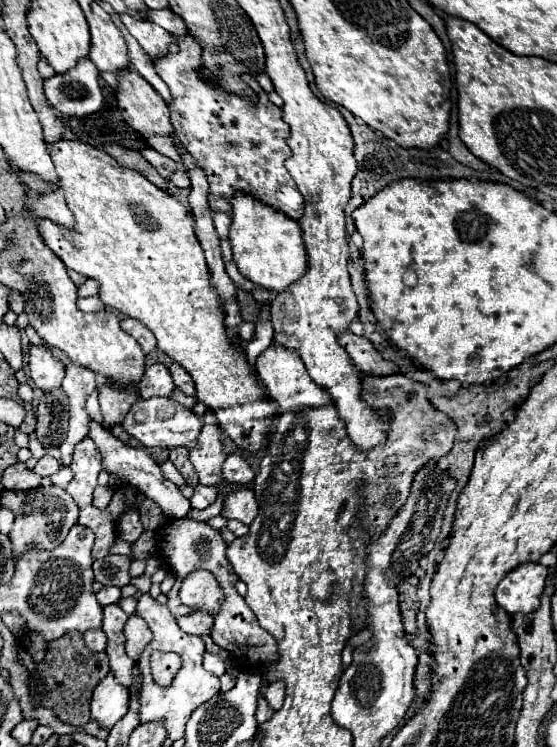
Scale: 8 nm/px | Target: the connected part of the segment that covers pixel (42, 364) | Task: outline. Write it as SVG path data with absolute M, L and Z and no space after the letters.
M31 346L29 348L29 372L35 386L43 392L51 392L61 386L65 376L65 366L53 358L47 346Z

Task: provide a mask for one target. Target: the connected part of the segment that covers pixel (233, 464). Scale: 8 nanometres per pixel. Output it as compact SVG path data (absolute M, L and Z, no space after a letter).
M239 454L227 456L227 460L223 464L223 480L225 482L249 484L249 482L253 482L253 478L255 478L255 472L243 456L239 456Z

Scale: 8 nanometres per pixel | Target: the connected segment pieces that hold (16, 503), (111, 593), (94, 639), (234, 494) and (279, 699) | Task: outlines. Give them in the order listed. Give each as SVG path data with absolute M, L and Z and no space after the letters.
M39 486L27 492L11 492L3 490L1 506L9 508L15 514L15 524L9 534L13 544L13 556L19 558L27 548L55 548L63 542L69 528L77 522L79 508L75 508L75 500L65 490L57 490L55 486Z
M105 586L105 588L101 588L101 590L97 592L97 602L99 602L101 606L111 604L111 602L119 602L119 600L121 600L121 590L115 588L115 586Z
M91 630L91 632L83 634L83 640L87 642L87 648L91 648L93 652L101 652L107 646L107 640L105 640L103 630Z
M249 488L231 490L227 494L221 516L227 520L239 520L239 522L249 526L257 516L257 502L255 502L253 490L249 490Z
M275 682L275 684L267 684L267 686L261 686L259 688L261 692L261 696L269 702L269 706L273 708L273 710L277 710L277 708L281 708L281 704L283 704L283 696L285 696L285 686L281 684L281 682Z

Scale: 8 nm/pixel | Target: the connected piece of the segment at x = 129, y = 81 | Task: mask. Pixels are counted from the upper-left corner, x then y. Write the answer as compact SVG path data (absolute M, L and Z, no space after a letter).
M137 72L119 74L119 112L127 126L131 126L141 136L173 136L171 112L163 98L153 90L153 86L141 78Z

